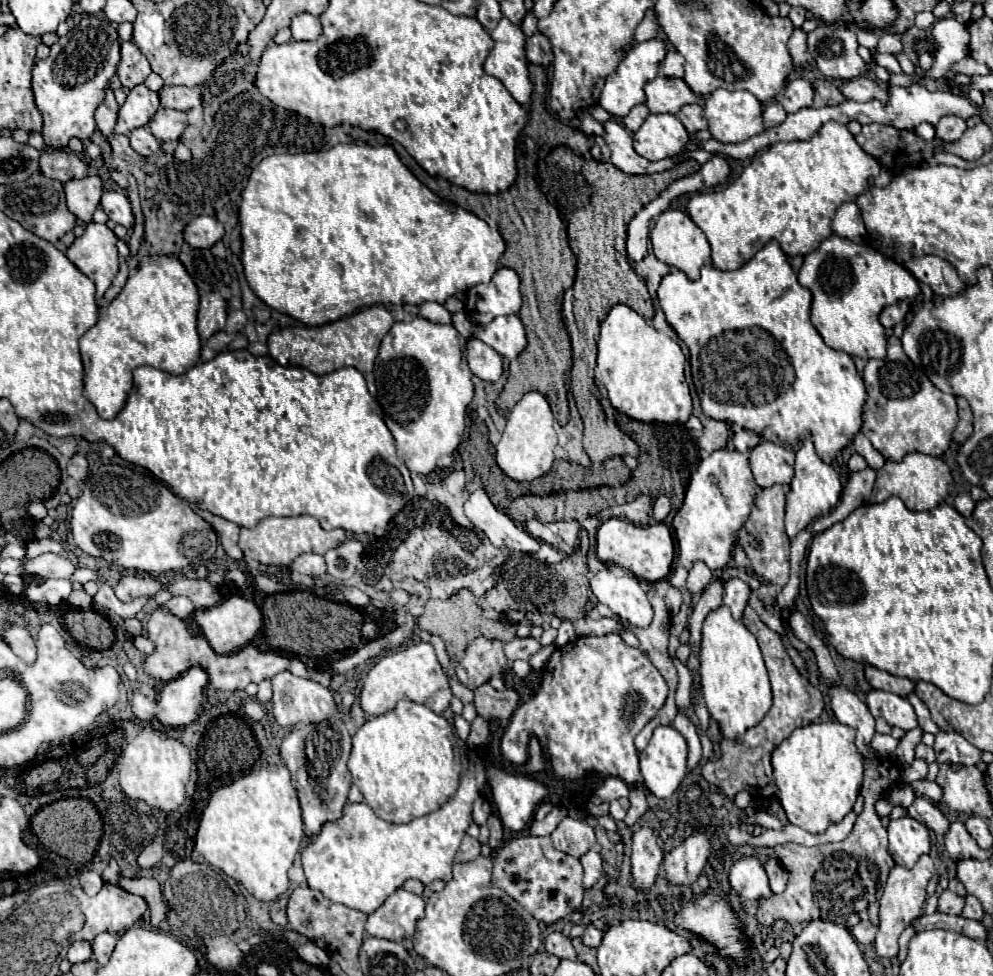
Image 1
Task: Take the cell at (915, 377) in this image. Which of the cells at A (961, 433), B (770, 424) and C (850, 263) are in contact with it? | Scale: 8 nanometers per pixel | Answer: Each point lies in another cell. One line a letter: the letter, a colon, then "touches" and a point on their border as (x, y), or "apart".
A: touches (957, 420)
B: touches (863, 402)
C: touches (882, 357)

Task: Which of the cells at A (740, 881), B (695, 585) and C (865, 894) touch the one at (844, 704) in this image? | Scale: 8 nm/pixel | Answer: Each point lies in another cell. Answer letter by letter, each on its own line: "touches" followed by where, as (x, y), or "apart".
A: apart
B: apart
C: touches (872, 759)

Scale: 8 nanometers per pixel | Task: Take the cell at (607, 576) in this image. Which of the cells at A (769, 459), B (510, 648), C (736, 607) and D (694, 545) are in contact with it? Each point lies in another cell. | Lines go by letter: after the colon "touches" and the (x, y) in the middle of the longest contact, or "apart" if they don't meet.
A: apart
B: apart
C: apart
D: apart

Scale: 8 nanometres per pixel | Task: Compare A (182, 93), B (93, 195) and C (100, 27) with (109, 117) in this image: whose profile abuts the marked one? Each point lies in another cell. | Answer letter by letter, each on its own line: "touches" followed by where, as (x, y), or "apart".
A: apart
B: apart
C: touches (97, 106)

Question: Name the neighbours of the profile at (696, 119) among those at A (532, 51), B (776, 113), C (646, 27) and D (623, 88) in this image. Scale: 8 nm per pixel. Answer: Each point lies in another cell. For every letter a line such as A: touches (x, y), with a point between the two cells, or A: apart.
A: apart
B: apart
C: apart
D: apart

